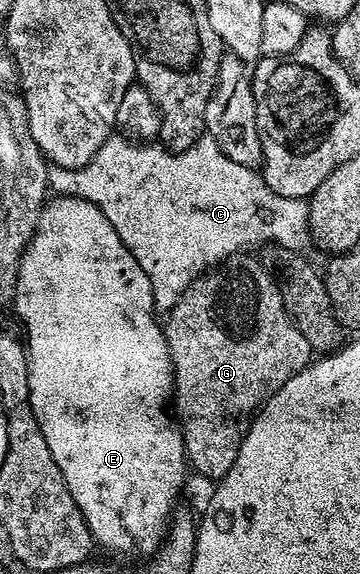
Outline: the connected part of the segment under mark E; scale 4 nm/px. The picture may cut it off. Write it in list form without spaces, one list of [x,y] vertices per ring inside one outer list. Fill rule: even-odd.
[[[57,196],[46,201],[41,219],[37,221],[37,230],[29,242],[29,249],[21,258],[21,271],[17,277],[17,314],[25,321],[24,341],[29,351],[29,383],[31,384],[31,408],[35,412],[35,420],[43,432],[43,440],[47,440],[47,448],[51,448],[51,456],[55,456],[55,464],[59,464],[59,472],[63,472],[67,488],[79,508],[79,512],[89,523],[89,531],[93,533],[94,543],[98,547],[106,546],[117,554],[129,554],[132,550],[141,550],[145,556],[152,556],[161,549],[165,541],[175,509],[177,497],[181,494],[181,485],[185,482],[185,474],[181,470],[169,470],[173,465],[185,466],[187,459],[181,445],[181,432],[174,419],[165,411],[165,405],[170,405],[173,393],[173,361],[165,343],[165,335],[159,325],[155,310],[141,310],[141,286],[153,286],[139,268],[135,256],[121,243],[121,238],[115,232],[113,225],[103,216],[103,212],[86,198],[70,198]]]

